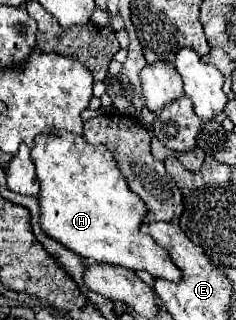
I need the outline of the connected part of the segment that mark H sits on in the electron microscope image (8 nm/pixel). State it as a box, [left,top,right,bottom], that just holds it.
[30,133,180,281]

